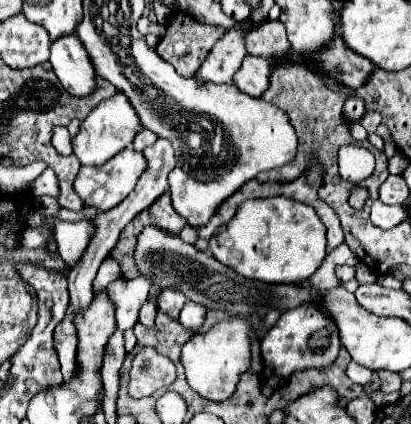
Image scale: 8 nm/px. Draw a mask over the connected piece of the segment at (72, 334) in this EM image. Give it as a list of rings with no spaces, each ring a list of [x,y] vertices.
[[[68,315],[54,329],[54,349],[62,365],[62,375],[72,377],[72,369],[76,369],[76,331],[72,329]]]

